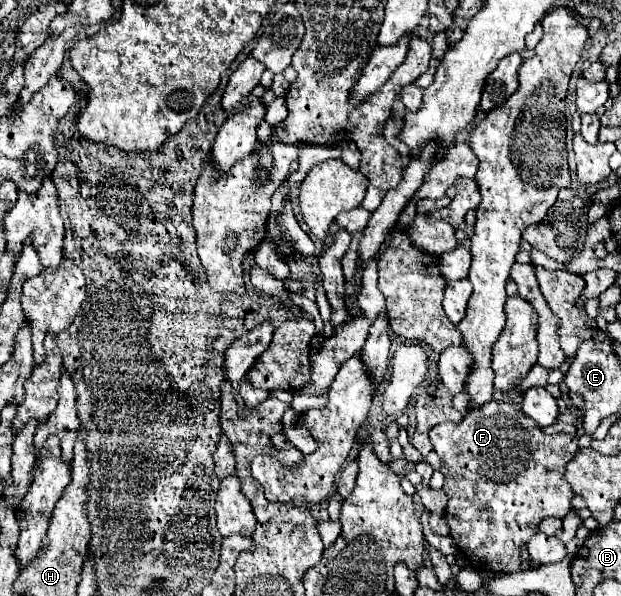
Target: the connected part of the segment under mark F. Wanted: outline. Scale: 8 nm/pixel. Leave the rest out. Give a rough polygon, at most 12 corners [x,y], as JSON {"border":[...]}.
{"border":[[488,401],[430,431],[480,573],[564,519],[578,437]]}

